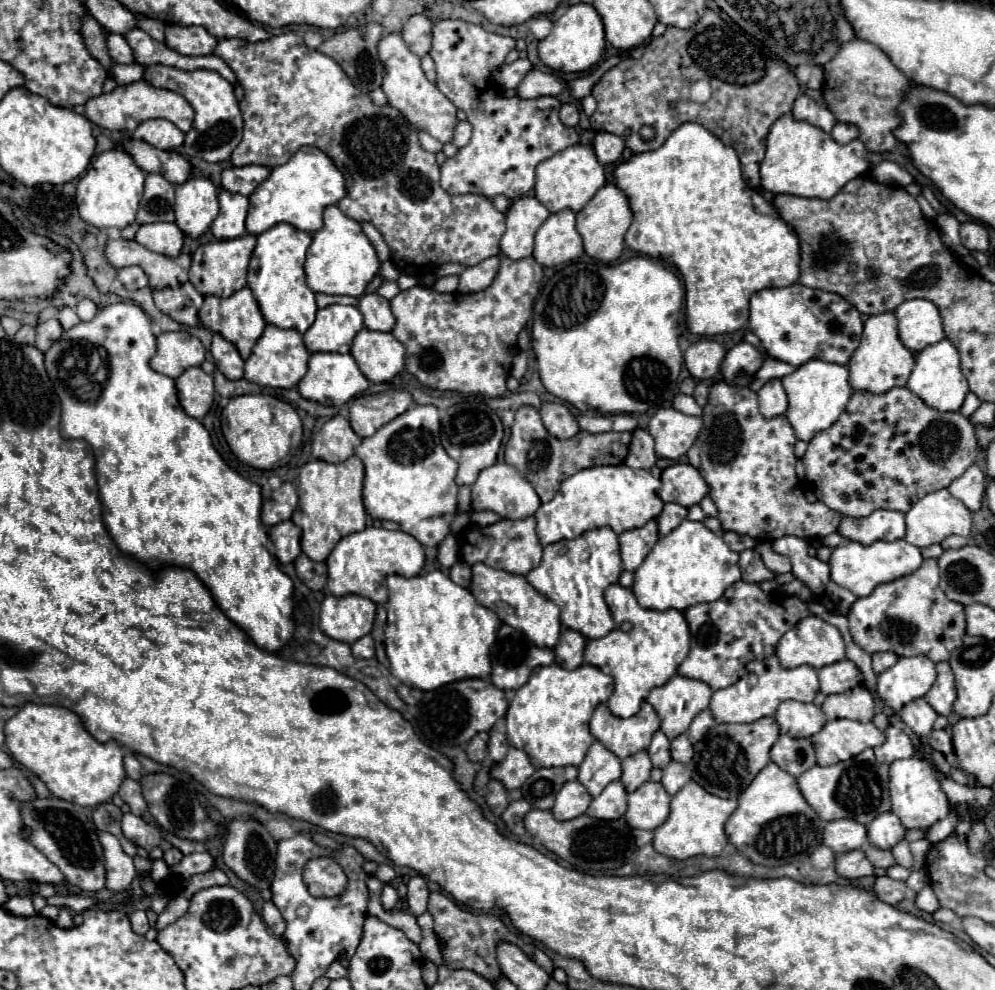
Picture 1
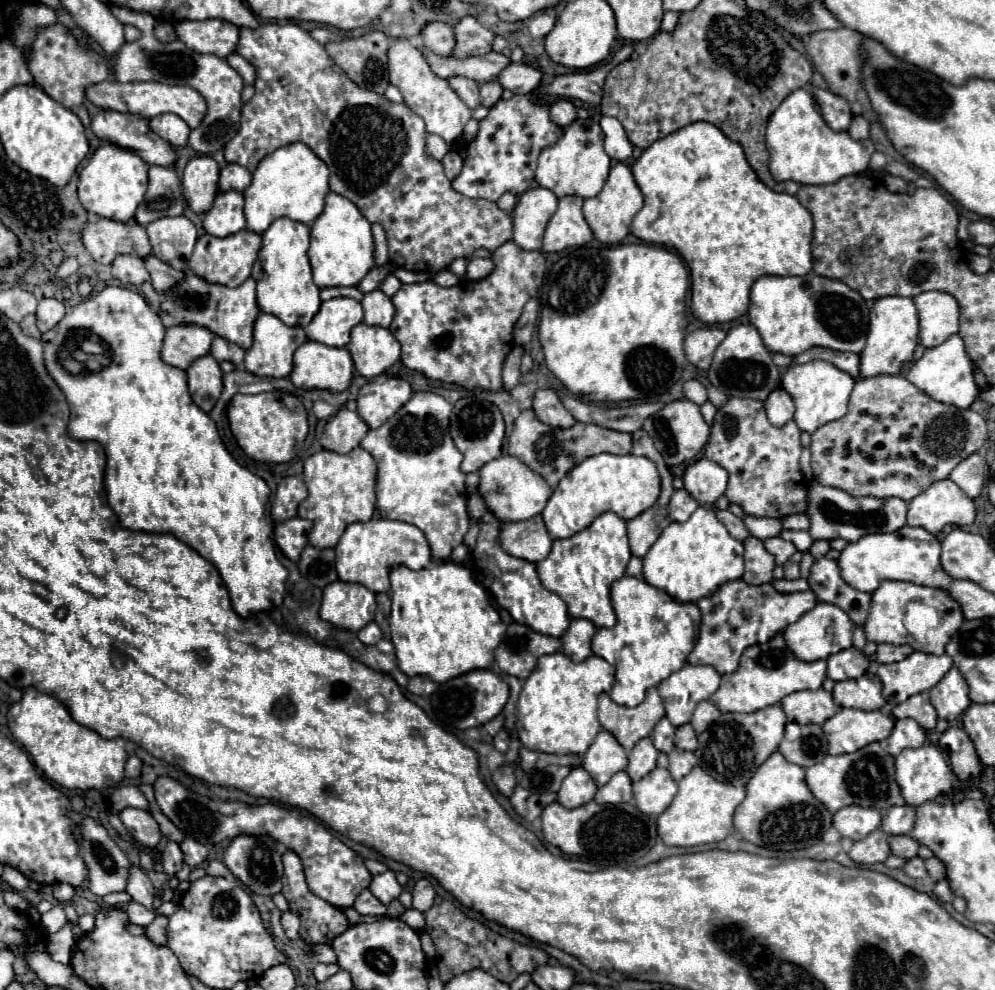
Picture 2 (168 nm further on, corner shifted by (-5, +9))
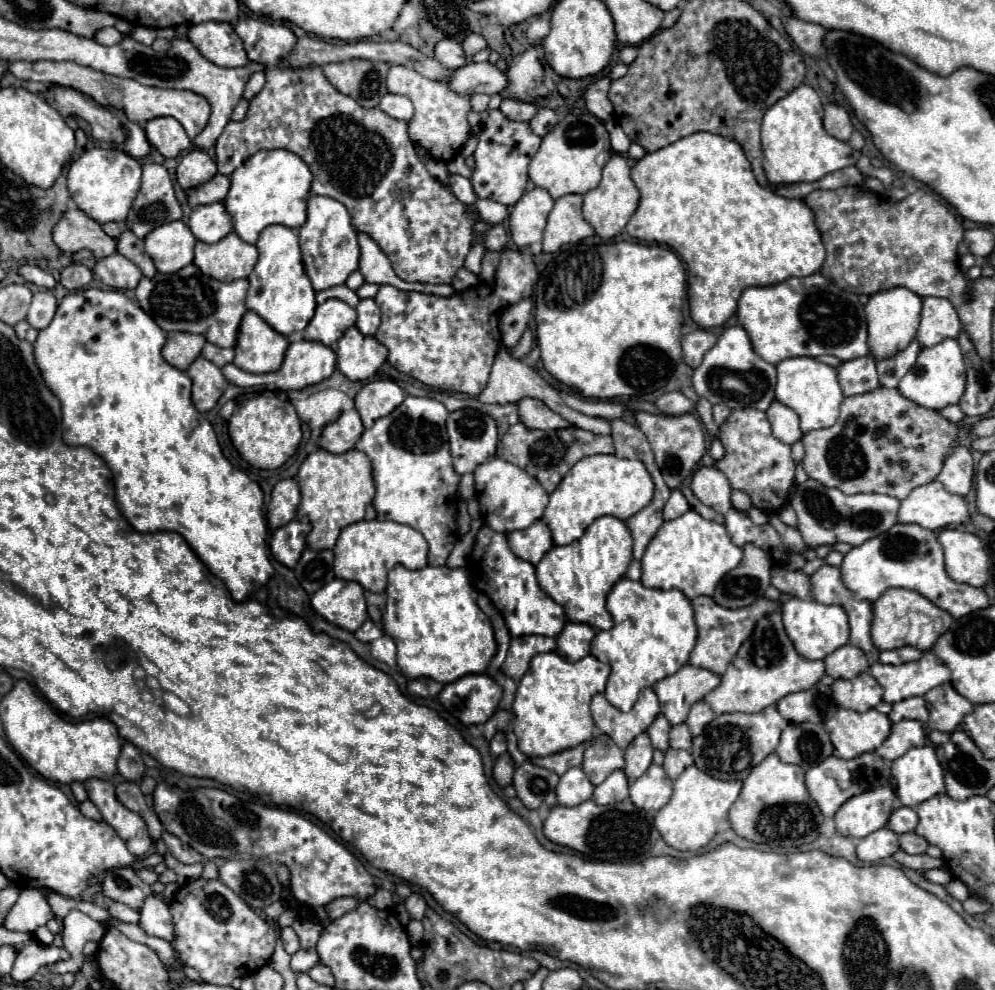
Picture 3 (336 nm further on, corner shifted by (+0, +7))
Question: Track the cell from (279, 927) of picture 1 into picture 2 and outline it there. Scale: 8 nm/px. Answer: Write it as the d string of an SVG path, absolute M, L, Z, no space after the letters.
M284 912L284 914L282 914L282 926L284 926L286 936L288 936L290 940L298 940L298 938L300 938L300 934L298 934L298 930L300 930L300 920L298 920L296 914Z

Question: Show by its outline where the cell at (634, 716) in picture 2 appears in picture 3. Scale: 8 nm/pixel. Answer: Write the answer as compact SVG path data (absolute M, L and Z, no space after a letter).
M645 688L639 694L635 706L629 712L621 712L615 706L611 706L603 698L603 694L595 694L591 700L591 712L595 726L607 736L611 736L611 740L621 750L625 750L627 744L631 744L635 736L643 734L655 720L655 716L659 714L659 700L651 688Z

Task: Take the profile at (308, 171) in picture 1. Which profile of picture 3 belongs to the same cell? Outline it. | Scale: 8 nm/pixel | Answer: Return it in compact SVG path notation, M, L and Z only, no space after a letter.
M265 150L251 156L231 174L231 190L223 200L233 218L233 230L241 240L255 244L261 230L271 224L301 228L307 220L307 200L311 196L311 170L299 156L287 150Z

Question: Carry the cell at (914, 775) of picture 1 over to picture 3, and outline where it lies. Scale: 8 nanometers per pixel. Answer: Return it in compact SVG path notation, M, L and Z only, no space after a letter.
M933 746L911 748L911 752L893 760L889 770L903 806L915 808L917 804L945 792L943 768Z

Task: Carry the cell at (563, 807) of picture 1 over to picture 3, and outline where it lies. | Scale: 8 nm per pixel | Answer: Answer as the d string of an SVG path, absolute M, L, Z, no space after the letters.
M571 768L561 776L555 794L557 794L557 804L575 806L593 796L593 784L587 780L581 768Z

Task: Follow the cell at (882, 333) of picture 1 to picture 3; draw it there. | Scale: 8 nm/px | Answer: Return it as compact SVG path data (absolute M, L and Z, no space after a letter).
M893 288L893 290L877 292L869 296L869 302L865 304L865 314L867 314L867 326L869 326L869 338L867 338L869 354L875 360L891 358L897 352L905 350L915 338L915 332L921 320L921 298L907 288Z

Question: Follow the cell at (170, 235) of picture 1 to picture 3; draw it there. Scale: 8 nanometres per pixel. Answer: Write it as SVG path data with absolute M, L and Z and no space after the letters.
M181 220L161 224L145 236L145 250L163 274L177 272L193 262L195 236Z

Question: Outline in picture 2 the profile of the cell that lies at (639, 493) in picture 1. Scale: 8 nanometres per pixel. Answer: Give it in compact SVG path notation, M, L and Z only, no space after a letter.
M596 454L586 458L582 464L574 466L554 488L542 516L548 534L556 538L570 538L576 532L588 528L600 514L614 512L622 520L632 520L650 508L660 494L660 476L656 464L648 458L638 458L632 454Z

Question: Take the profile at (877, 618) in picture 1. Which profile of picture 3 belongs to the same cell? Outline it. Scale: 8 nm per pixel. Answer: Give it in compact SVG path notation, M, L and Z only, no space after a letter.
M889 588L887 592L883 592L883 596L879 596L879 600L873 602L873 622L871 622L871 638L873 644L879 650L893 650L893 648L901 648L905 646L905 636L909 632L909 612L921 612L927 614L929 618L933 618L933 622L941 622L941 634L947 632L947 628L951 626L953 618L949 612L941 610L939 606L931 604L931 600L927 600L925 596L921 596L919 592L913 590L905 590L905 588Z

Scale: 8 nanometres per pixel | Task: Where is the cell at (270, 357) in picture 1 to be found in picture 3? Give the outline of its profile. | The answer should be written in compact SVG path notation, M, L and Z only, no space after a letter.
M247 312L241 320L233 364L245 372L277 372L287 352L287 336L275 332L261 316Z

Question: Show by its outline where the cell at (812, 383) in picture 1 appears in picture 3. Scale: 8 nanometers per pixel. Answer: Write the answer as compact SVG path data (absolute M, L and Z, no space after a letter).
M787 358L777 364L777 386L775 386L775 400L789 406L797 412L803 432L827 428L835 424L839 416L839 406L843 400L841 386L837 382L837 370L813 358Z

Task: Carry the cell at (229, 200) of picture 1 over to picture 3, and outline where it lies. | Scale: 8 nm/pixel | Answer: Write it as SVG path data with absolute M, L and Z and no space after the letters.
M215 202L215 204L197 206L193 210L189 228L197 240L211 244L211 242L219 242L223 236L227 236L233 230L233 220L225 204Z

